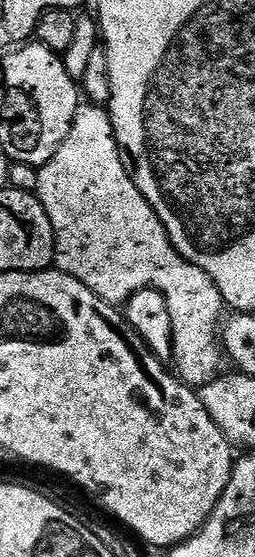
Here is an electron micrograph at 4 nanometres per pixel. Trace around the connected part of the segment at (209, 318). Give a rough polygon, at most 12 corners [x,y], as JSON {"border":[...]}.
{"border":[[81,104],[35,194],[55,268],[107,305],[166,299],[185,385],[226,365],[224,297],[174,247]]}

